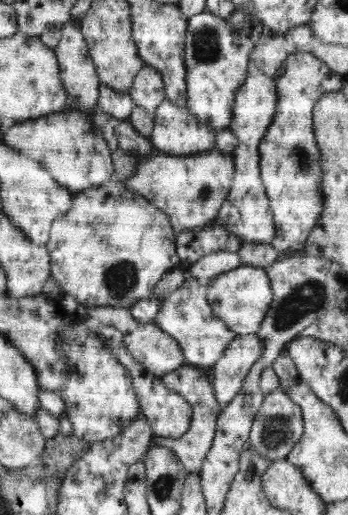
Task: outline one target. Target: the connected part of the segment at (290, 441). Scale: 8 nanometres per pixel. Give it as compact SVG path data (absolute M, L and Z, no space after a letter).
M282 390L272 391L266 395L262 406L255 416L253 427L249 434L249 441L255 452L268 461L287 459L294 446L300 442L304 434L302 409Z

